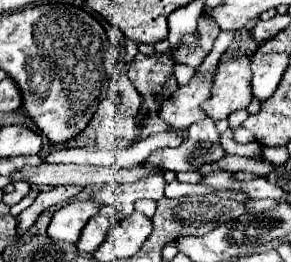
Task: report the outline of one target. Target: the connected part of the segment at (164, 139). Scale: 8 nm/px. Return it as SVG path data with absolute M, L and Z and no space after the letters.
M158 132L158 134L152 134L144 140L140 140L136 146L130 146L126 150L120 150L116 154L116 166L120 168L130 168L130 166L136 166L140 162L144 162L156 148L162 148L162 146L178 146L180 140L184 140L186 134L182 136L172 136L168 132Z

